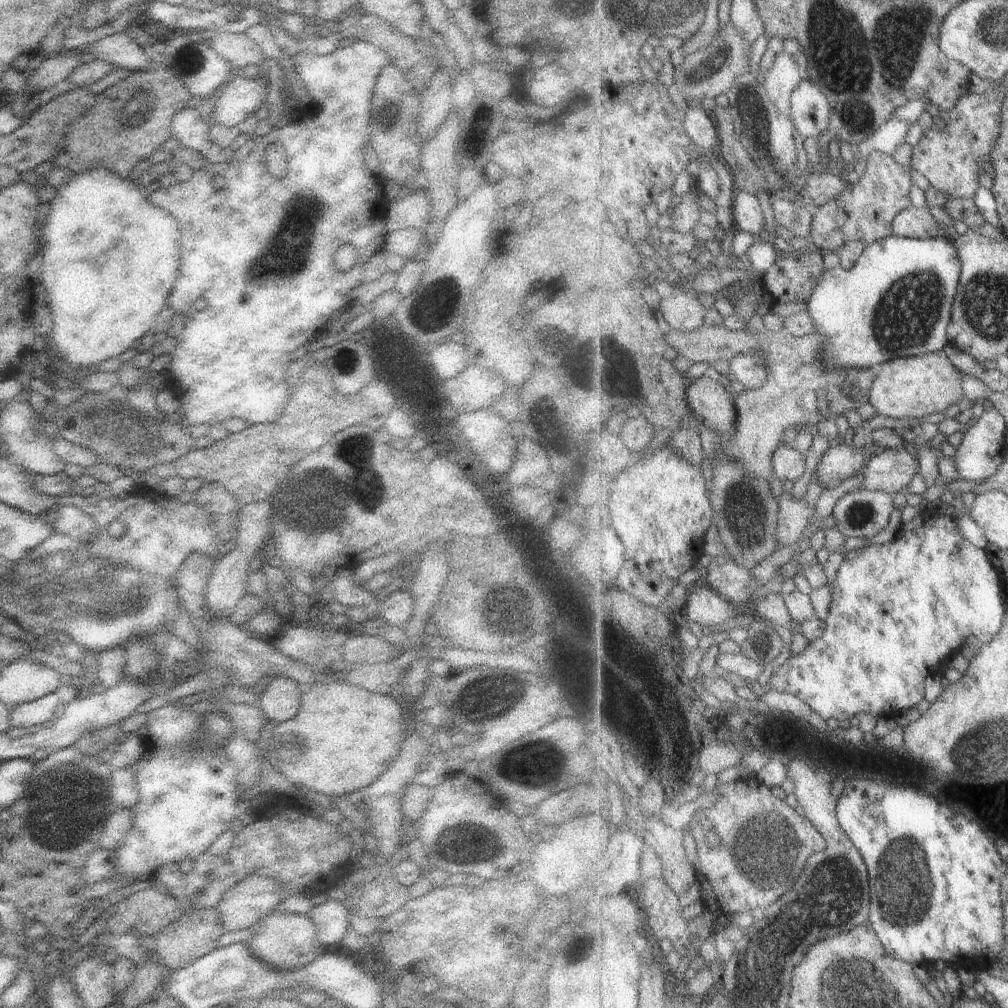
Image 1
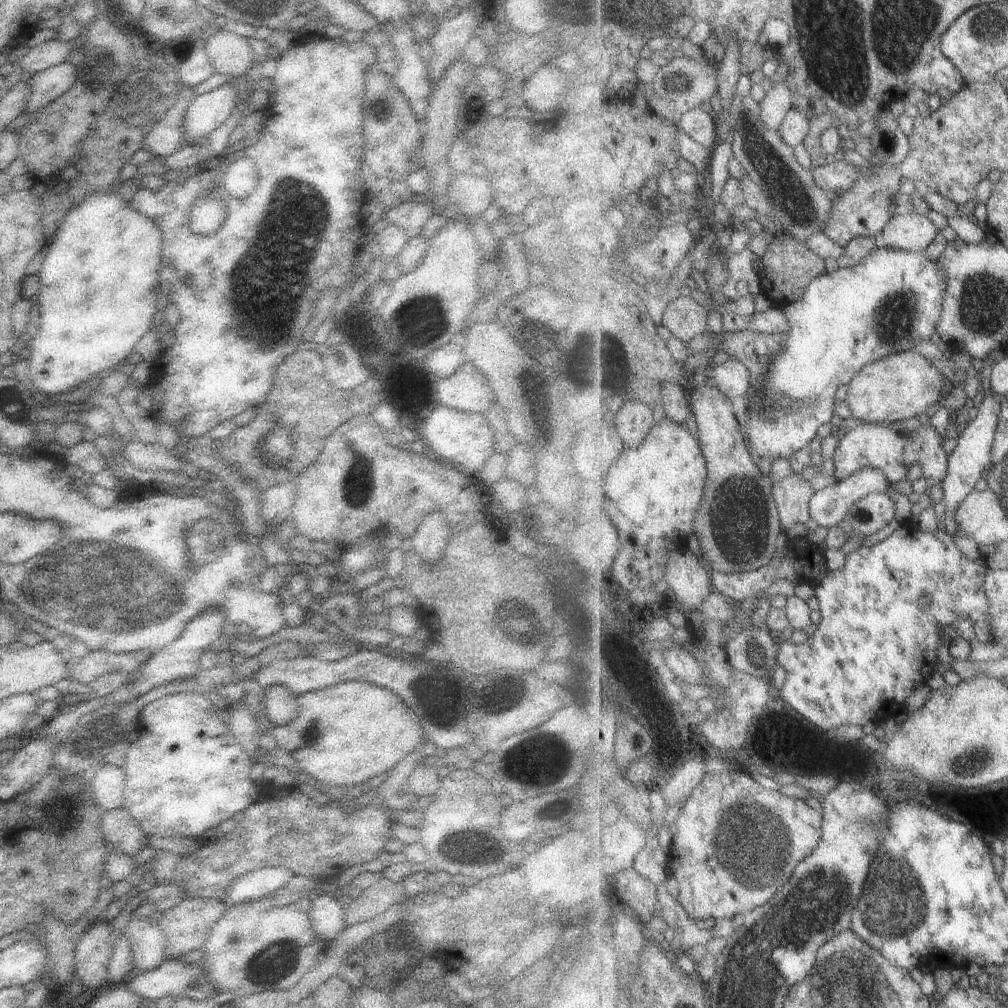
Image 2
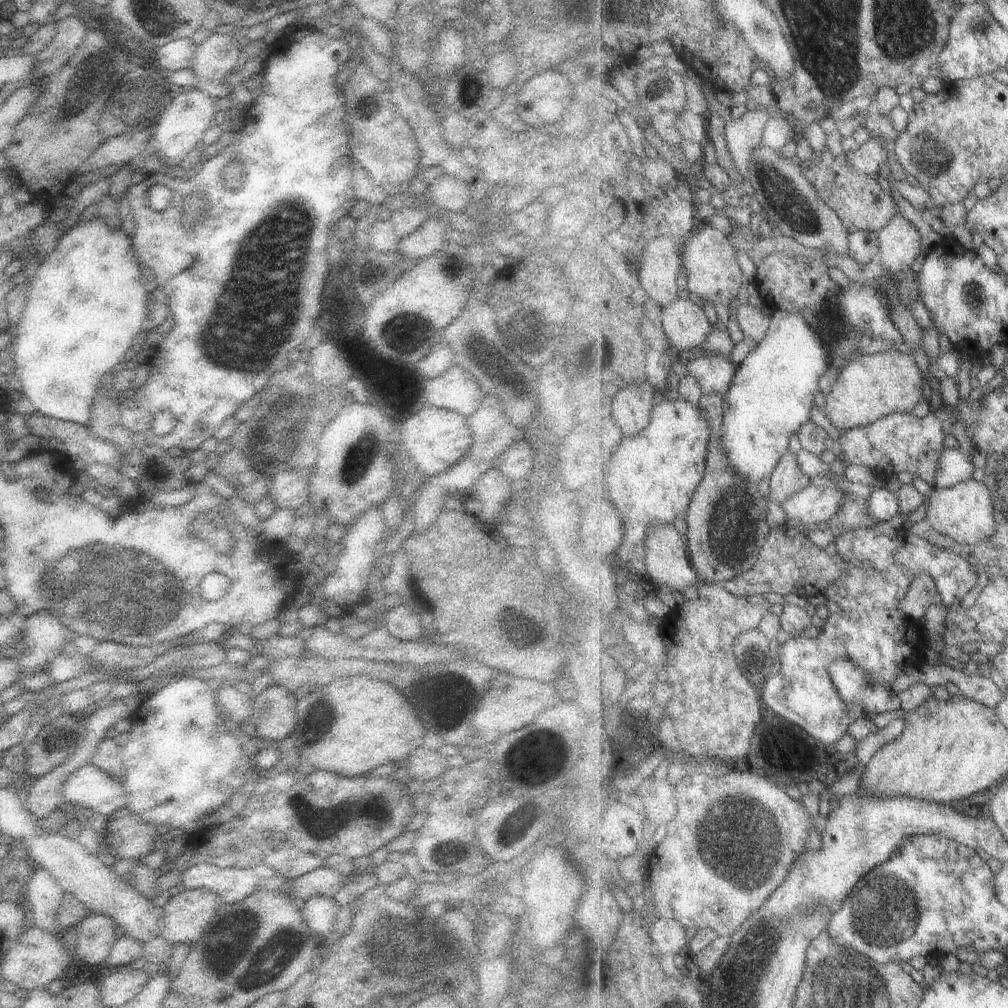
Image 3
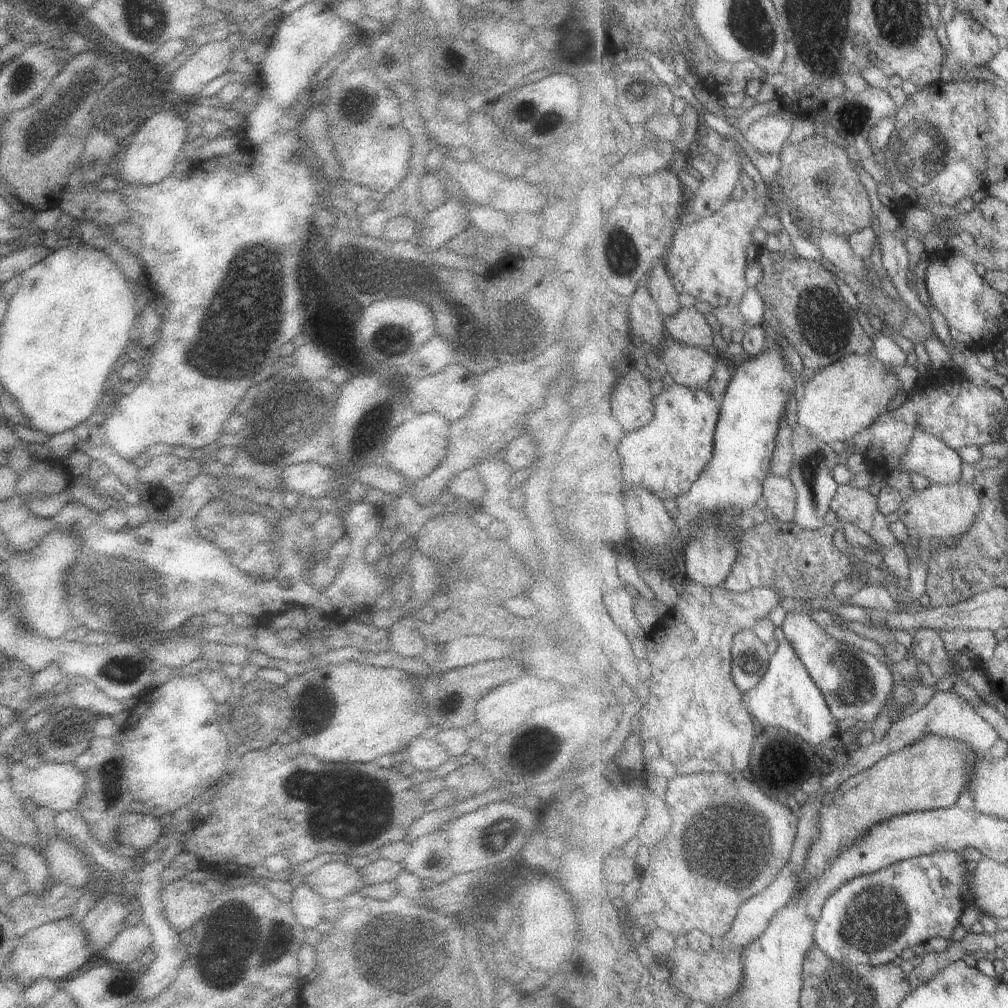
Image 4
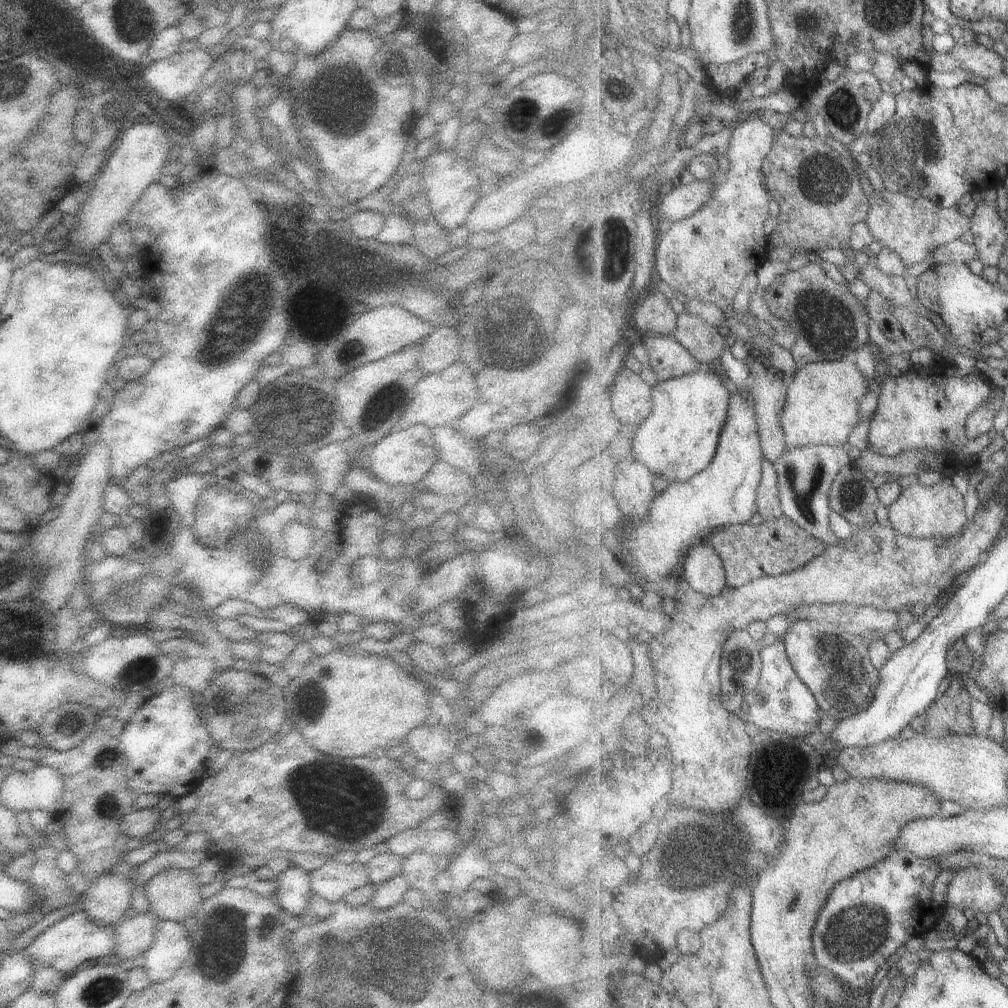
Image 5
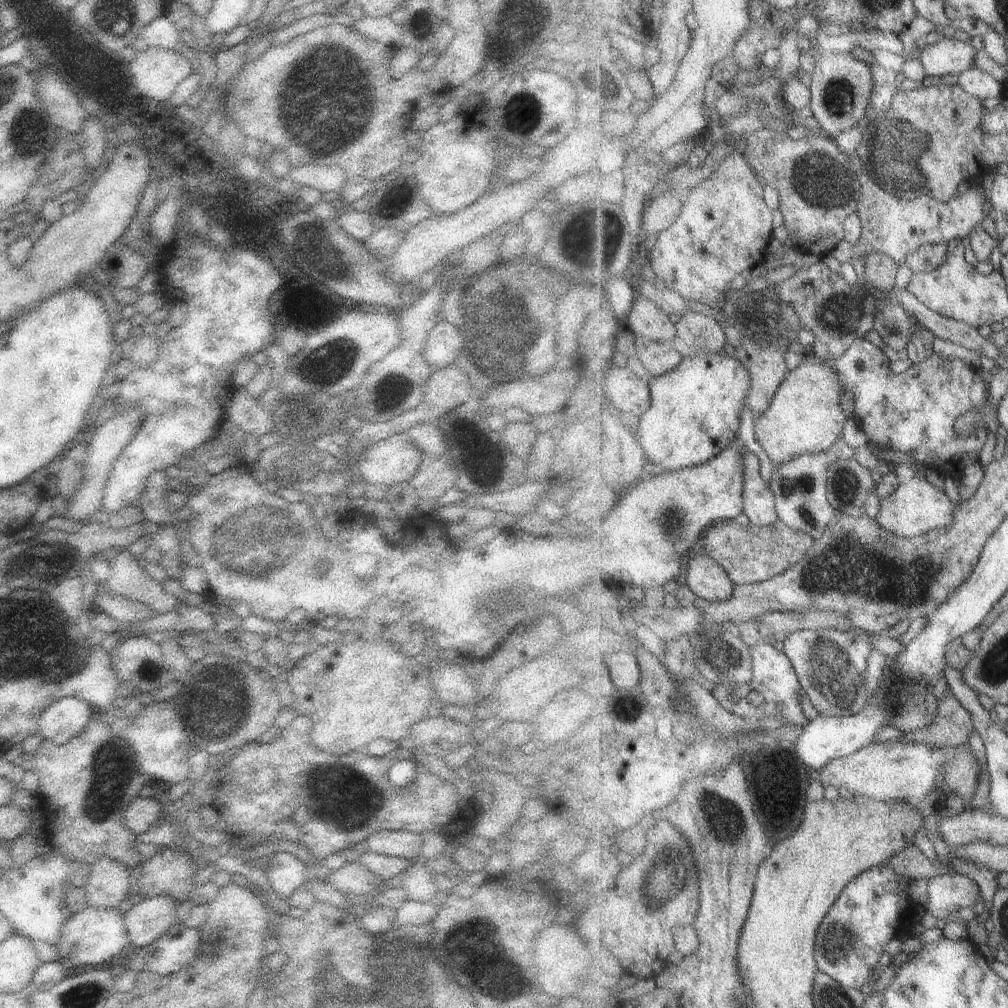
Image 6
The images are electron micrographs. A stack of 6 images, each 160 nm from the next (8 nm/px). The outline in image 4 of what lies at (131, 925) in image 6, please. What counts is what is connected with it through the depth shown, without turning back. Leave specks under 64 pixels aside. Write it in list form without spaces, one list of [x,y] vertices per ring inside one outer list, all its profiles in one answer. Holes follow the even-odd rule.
[[[139,920],[133,926],[123,926],[103,955],[106,960],[111,960],[115,964],[131,964],[134,959],[139,960],[151,946],[150,930],[143,921]]]

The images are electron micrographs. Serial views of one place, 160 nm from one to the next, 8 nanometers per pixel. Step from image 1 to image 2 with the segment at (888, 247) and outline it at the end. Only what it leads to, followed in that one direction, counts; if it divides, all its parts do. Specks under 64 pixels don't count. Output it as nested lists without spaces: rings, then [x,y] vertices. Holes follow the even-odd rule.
[[[877,247],[865,260],[861,260],[859,264],[851,267],[839,266],[838,270],[831,272],[831,274],[825,273],[823,276],[819,276],[819,278],[811,282],[811,285],[806,289],[804,296],[799,301],[782,306],[781,312],[787,316],[787,322],[789,322],[789,330],[783,332],[783,334],[785,334],[783,348],[781,348],[781,352],[771,360],[769,372],[767,372],[765,378],[761,380],[761,386],[759,386],[757,390],[755,390],[755,388],[750,389],[743,414],[742,428],[745,429],[743,436],[745,436],[745,441],[748,442],[753,452],[757,454],[758,457],[771,461],[779,458],[789,460],[795,452],[807,447],[809,442],[818,434],[819,428],[822,428],[823,424],[828,424],[833,420],[833,406],[835,406],[833,399],[837,399],[835,392],[840,390],[839,386],[841,386],[843,382],[851,382],[865,364],[877,362],[877,360],[882,360],[885,356],[890,356],[891,354],[912,350],[919,340],[931,340],[931,336],[938,333],[937,328],[939,327],[939,320],[941,320],[941,312],[943,312],[945,288],[947,288],[945,274],[941,272],[937,261],[929,260],[929,258],[925,256],[924,251],[903,252],[903,250],[889,250],[889,248]]]

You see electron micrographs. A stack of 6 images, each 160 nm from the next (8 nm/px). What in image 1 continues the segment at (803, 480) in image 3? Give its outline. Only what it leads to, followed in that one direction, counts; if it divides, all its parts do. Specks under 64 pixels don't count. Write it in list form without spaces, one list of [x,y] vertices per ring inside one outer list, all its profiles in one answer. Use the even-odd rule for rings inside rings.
[[[784,490],[780,496],[778,510],[777,536],[778,551],[784,552],[788,546],[800,541],[805,528],[815,514],[816,506],[810,506],[804,496],[795,498],[790,492]]]

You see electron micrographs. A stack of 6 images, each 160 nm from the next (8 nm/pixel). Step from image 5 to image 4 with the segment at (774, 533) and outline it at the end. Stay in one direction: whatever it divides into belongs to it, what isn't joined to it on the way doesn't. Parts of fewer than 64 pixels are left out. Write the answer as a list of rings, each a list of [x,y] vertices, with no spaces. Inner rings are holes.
[[[781,520],[751,524],[740,537],[736,536],[740,553],[722,585],[738,593],[750,591],[753,587],[771,587],[782,598],[829,598],[835,584],[853,576],[854,572],[849,553],[841,552],[833,544],[837,526],[840,526],[838,522],[813,530],[804,529],[795,522],[786,523]]]

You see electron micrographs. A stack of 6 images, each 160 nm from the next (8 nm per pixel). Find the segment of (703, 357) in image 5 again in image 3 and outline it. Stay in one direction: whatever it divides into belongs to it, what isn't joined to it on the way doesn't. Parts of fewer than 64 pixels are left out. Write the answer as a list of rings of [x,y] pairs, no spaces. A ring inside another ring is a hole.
[[[679,298],[663,307],[662,318],[663,329],[678,356],[697,352],[715,327],[705,310],[689,299]]]

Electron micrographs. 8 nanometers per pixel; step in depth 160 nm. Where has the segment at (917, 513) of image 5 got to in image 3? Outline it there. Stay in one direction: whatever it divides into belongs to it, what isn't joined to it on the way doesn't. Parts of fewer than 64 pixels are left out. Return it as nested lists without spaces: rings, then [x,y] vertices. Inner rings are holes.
[[[967,480],[949,488],[934,487],[926,497],[925,518],[940,534],[951,536],[956,542],[976,544],[995,534],[994,500],[983,482]]]

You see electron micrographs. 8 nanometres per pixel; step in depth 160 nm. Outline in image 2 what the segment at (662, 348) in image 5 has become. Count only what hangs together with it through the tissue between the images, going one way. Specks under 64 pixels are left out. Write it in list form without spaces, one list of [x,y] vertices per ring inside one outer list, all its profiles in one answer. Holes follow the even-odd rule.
[[[731,359],[722,364],[709,365],[708,371],[708,380],[715,382],[715,388],[719,388],[730,400],[748,395],[752,388],[749,368],[739,360]]]

